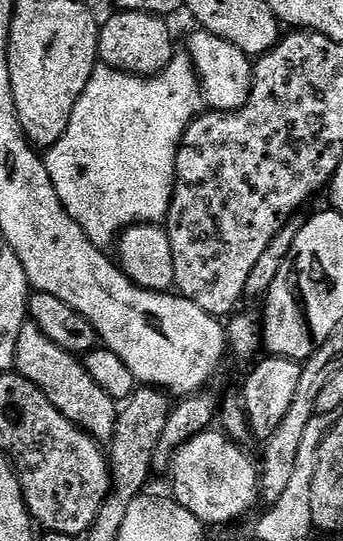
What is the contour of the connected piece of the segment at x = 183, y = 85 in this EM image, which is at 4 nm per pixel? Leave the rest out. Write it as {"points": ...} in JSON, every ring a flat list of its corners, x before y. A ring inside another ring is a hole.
{"points":[[180,51,173,56,172,61,161,73,155,73,153,77,137,77,135,73,124,73,120,69,111,69,109,65,97,64,95,71,90,75,90,83,86,83,86,91,78,99,74,107,74,115,70,115,70,127,66,127,66,135,54,143,54,147,47,150,44,157,44,166,54,183,54,191,58,191,58,199,62,199,62,207,66,207,68,214,86,231,90,243,100,246,108,251,117,244,118,238,124,230,131,225,147,225,160,223,168,216,168,208,172,202,172,188,176,182,176,156,180,141,184,138,184,132,190,127,190,123,201,113,205,112,204,92,200,89,200,81,196,78,196,69,188,58,187,52]]}

